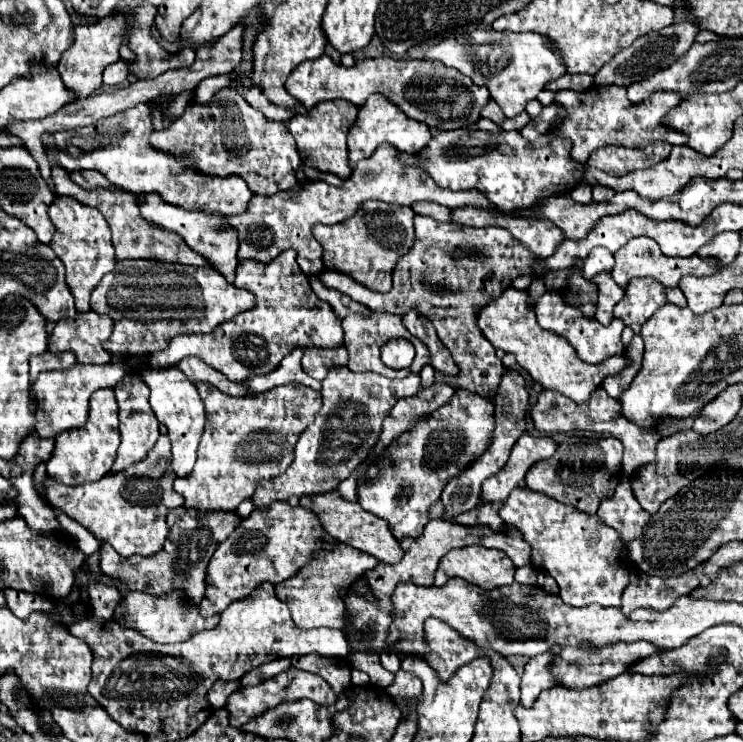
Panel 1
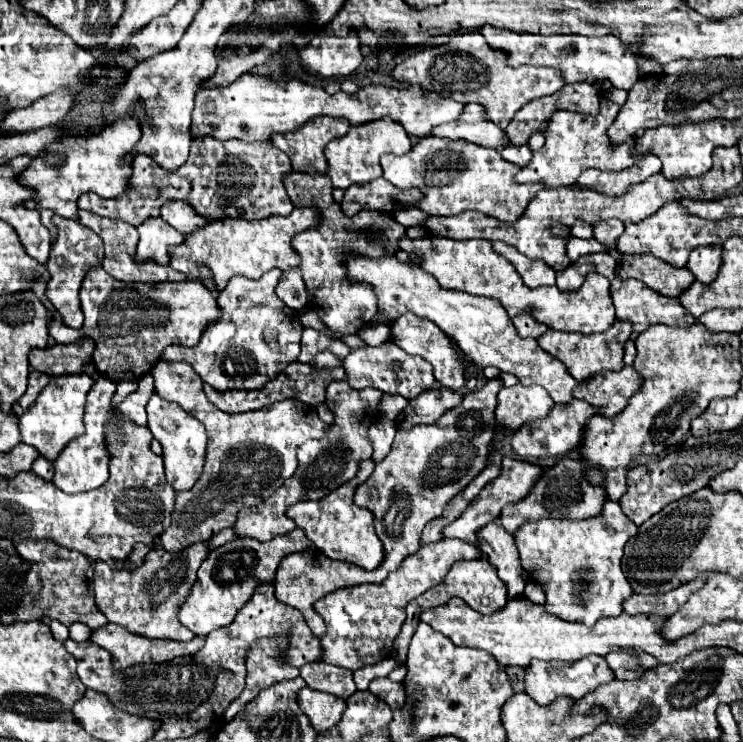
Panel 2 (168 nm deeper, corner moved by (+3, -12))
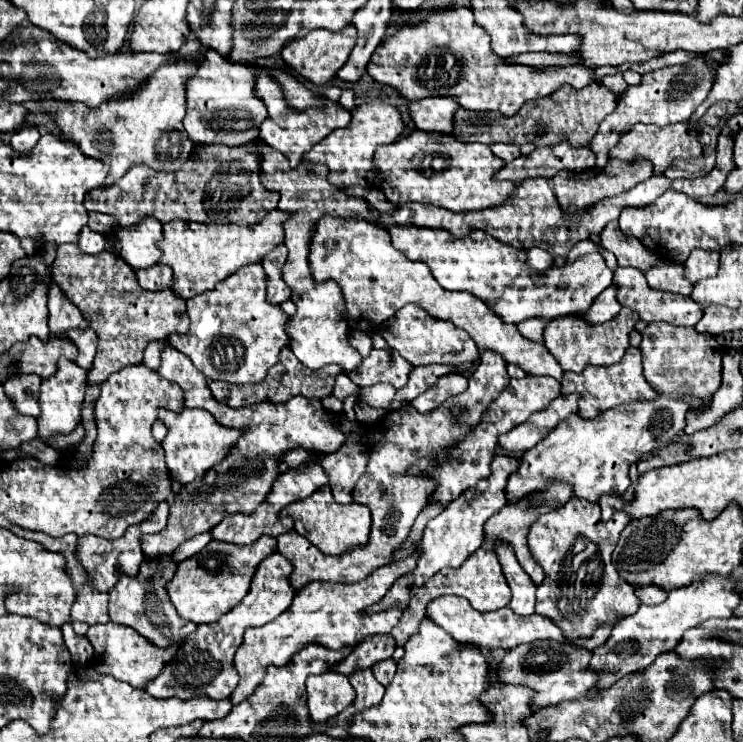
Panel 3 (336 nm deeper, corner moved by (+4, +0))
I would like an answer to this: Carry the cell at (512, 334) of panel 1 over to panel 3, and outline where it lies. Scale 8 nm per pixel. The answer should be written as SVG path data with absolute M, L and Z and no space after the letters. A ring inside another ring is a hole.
M323 216L315 222L313 240L309 244L309 266L315 282L335 280L345 300L345 320L351 328L361 324L381 324L391 318L405 304L417 304L429 316L437 320L449 320L453 326L465 330L477 344L479 350L493 350L509 364L521 366L533 376L553 376L561 380L561 366L551 352L537 342L523 338L513 324L503 324L487 304L471 296L469 292L449 292L433 280L429 266L423 262L407 260L399 250L393 248L389 232L361 218L335 218Z

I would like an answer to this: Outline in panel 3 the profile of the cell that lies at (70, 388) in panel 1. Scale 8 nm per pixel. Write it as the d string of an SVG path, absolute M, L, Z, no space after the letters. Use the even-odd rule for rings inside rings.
M61 358L59 370L41 382L39 390L41 416L37 418L41 438L49 438L53 434L69 434L77 428L77 424L81 422L81 404L85 398L85 388L87 388L87 370L79 368L71 360Z

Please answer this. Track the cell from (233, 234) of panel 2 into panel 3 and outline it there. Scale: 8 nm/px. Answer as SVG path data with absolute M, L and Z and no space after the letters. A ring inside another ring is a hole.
M273 210L261 224L255 224L251 228L247 226L235 226L235 224L197 224L197 222L181 222L173 220L163 226L163 240L157 244L161 248L161 264L171 266L173 270L173 292L177 296L189 300L191 296L203 294L207 290L213 290L213 286L225 278L229 278L233 272L237 272L241 266L261 262L261 258L271 252L277 244L283 242L283 222L289 218L287 212Z

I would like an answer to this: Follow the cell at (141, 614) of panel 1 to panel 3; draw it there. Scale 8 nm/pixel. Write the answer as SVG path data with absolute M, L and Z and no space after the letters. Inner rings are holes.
M107 622L107 624L97 624L91 626L87 632L89 642L95 648L95 656L91 666L99 672L99 674L109 674L121 682L131 684L133 688L147 688L147 684L151 680L157 678L157 674L163 670L163 666L167 662L171 662L171 658L177 652L177 646L171 648L157 648L155 644L151 644L149 640L145 640L143 636L139 636L133 628L115 624L115 622Z

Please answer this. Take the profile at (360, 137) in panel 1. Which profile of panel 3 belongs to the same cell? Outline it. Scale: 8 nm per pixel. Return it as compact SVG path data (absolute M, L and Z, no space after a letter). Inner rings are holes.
M365 102L359 104L355 110L351 110L351 122L347 128L333 130L325 140L315 144L309 154L303 156L303 162L315 162L325 164L329 168L329 184L341 188L341 186L369 186L377 172L373 168L373 154L379 144L391 144L395 142L403 132L403 122L397 112L397 108L385 104L385 102Z

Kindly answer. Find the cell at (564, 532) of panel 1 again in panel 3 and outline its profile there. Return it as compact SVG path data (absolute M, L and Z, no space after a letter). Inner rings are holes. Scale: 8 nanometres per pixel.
M571 498L567 504L563 504L557 510L551 510L547 514L541 514L537 522L529 530L529 548L533 558L543 566L545 570L545 580L541 586L537 586L537 606L535 612L541 616L549 616L563 632L567 640L577 640L577 638L589 638L593 636L593 628L599 628L601 624L619 624L623 618L633 616L641 600L635 596L635 588L625 584L617 576L617 570L611 564L611 552L619 540L621 530L627 526L629 516L625 512L615 512L611 520L601 518L601 508L599 504L581 500L581 498Z

